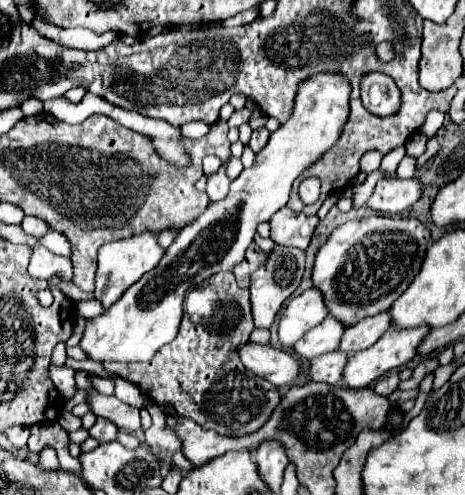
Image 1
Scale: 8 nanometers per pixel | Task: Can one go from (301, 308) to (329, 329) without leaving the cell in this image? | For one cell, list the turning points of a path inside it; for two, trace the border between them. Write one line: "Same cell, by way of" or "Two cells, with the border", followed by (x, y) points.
Two cells, with the border (291, 350), (291, 347), (308, 330), (321, 324), (329, 315)

